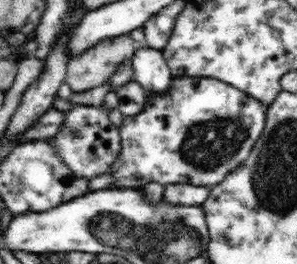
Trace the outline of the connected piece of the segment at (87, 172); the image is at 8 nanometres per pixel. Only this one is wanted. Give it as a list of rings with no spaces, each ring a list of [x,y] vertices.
[[[78,105],[64,114],[64,122],[54,136],[46,139],[50,142],[72,174],[81,179],[92,180],[108,172],[108,168],[120,154],[120,133],[108,117],[103,106]]]

